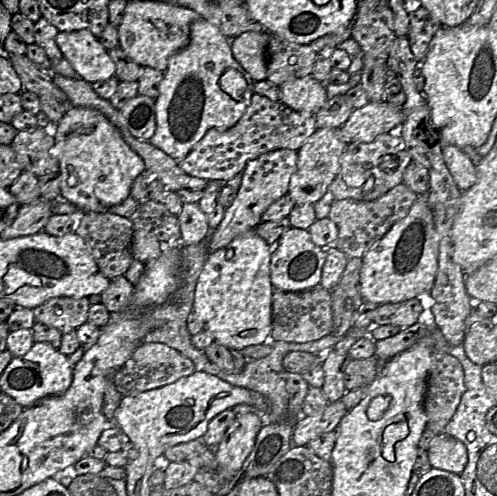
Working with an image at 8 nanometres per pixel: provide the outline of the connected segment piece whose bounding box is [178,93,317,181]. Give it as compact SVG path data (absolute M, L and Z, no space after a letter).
M254 93L250 105L234 126L209 129L178 166L191 176L209 181L228 181L242 173L248 161L260 155L278 149L298 151L316 130L314 113L295 111L280 101L272 102Z

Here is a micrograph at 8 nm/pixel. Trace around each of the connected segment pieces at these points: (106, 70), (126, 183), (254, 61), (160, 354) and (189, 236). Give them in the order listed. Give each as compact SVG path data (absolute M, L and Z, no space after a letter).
M89 30L58 31L56 43L79 78L95 83L115 76L109 51Z
M69 107L63 117L52 127L54 136L54 153L59 163L59 172L61 175L61 197L73 203L79 209L85 212L105 213L112 205L118 204L130 195L130 190L134 179L145 171L143 159L130 148L124 141L121 132L115 127L100 111L86 107Z
M248 31L230 40L234 58L254 82L267 80L267 46L270 36L266 31Z
M142 343L125 364L112 376L116 390L123 396L134 396L141 392L172 384L178 379L196 372L191 359L162 343Z
M183 203L177 216L181 232L181 245L197 244L208 240L210 227L198 203Z

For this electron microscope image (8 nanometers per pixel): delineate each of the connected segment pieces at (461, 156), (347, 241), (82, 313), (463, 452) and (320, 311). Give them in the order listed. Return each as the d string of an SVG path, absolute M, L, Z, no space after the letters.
M446 146L442 149L443 159L457 187L468 190L477 180L476 165L462 149Z
M404 183L373 201L352 199L332 201L329 218L338 227L335 245L348 258L361 258L389 231L400 219L404 218L418 195Z
M54 297L33 310L35 323L43 323L62 332L69 333L83 325L88 319L91 304L88 297Z
M445 432L435 435L427 452L432 468L457 475L462 473L468 461L466 446Z
M317 286L312 289L292 292L273 288L272 329L269 341L305 343L331 334L332 319L331 291Z

